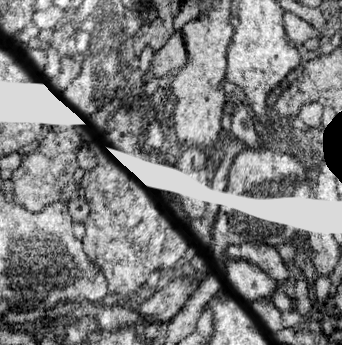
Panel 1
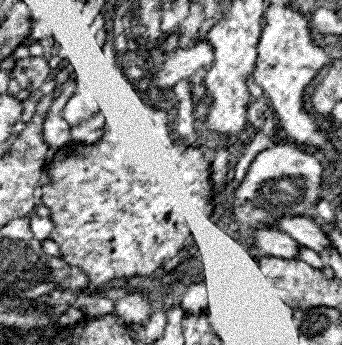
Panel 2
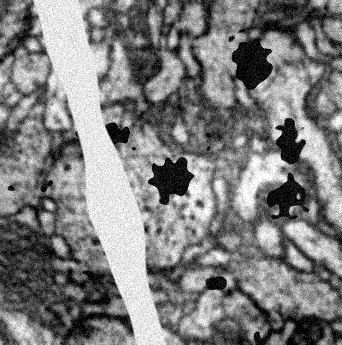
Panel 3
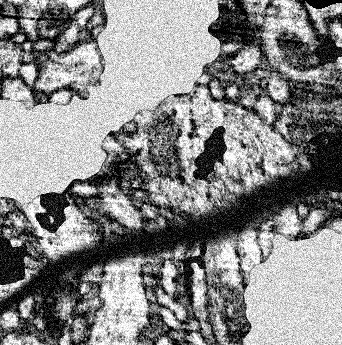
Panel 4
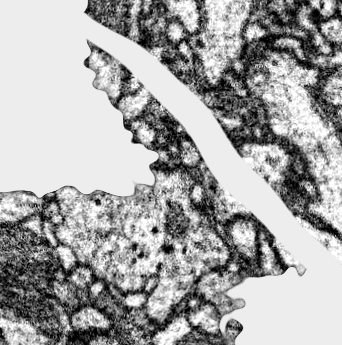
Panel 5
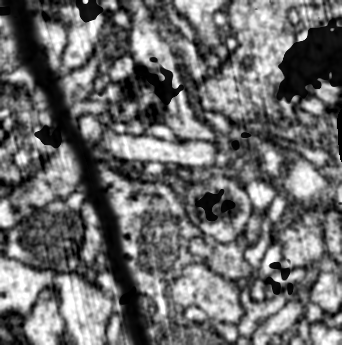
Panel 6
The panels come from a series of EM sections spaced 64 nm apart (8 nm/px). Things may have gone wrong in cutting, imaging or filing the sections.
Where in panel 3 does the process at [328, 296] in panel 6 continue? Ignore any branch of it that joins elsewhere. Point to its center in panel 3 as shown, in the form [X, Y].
[320, 248]

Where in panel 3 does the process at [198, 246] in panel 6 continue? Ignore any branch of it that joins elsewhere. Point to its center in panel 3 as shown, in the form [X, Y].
[272, 285]

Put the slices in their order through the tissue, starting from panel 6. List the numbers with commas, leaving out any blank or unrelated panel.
6, 4, 5, 3, 2, 1

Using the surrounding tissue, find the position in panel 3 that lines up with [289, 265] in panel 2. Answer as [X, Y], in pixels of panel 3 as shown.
[284, 271]

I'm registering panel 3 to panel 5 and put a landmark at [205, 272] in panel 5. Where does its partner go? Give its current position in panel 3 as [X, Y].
[227, 257]

